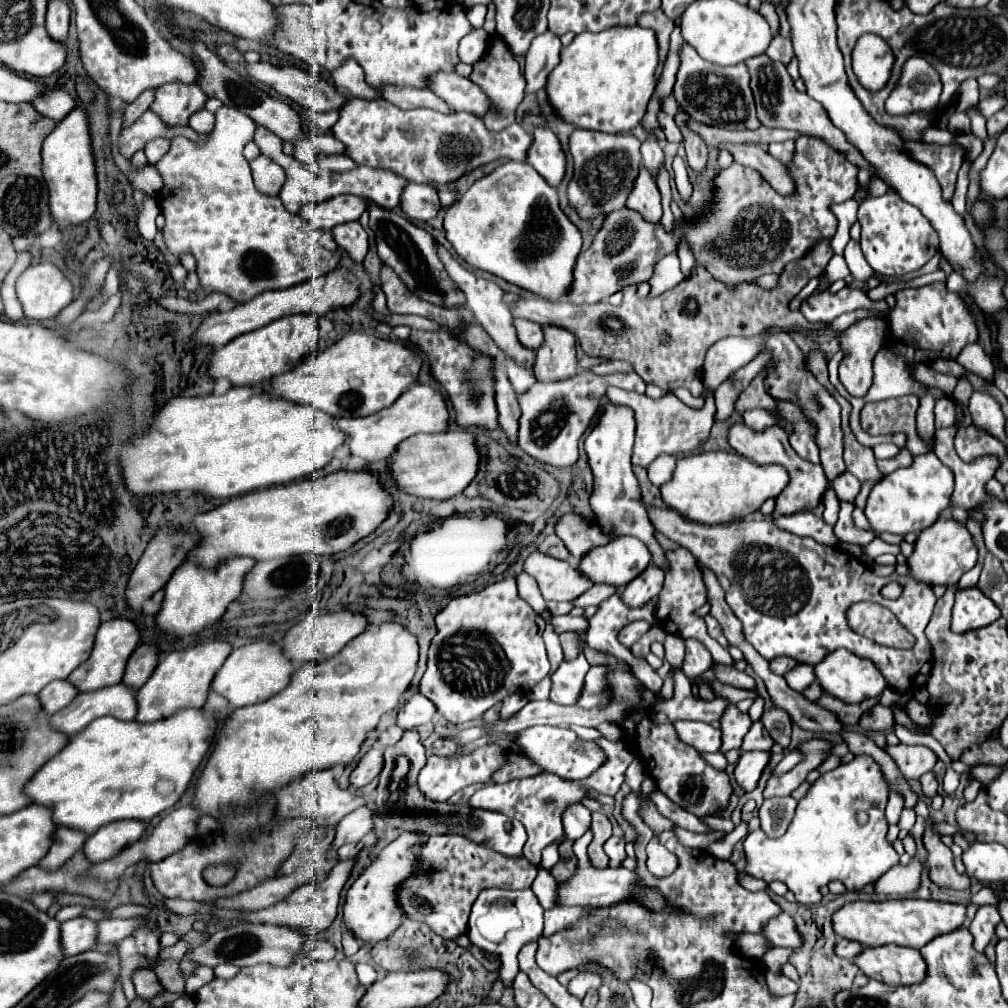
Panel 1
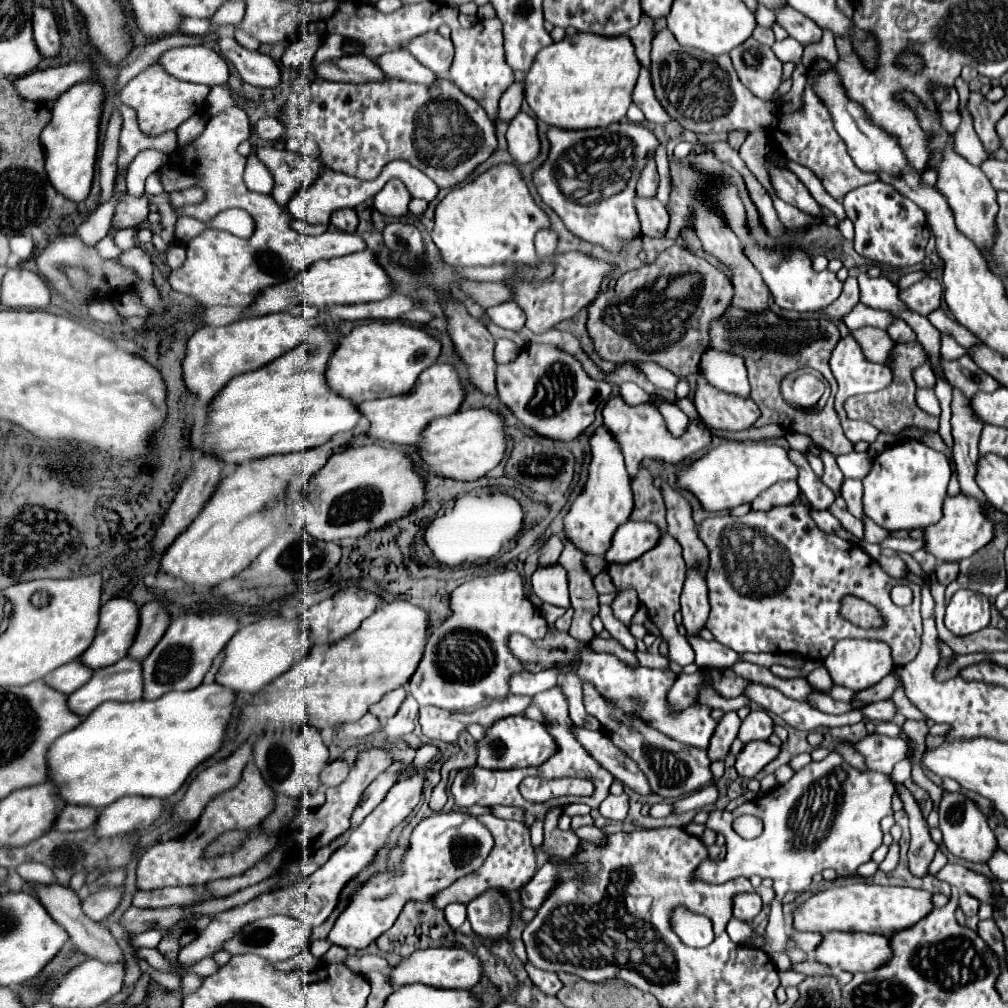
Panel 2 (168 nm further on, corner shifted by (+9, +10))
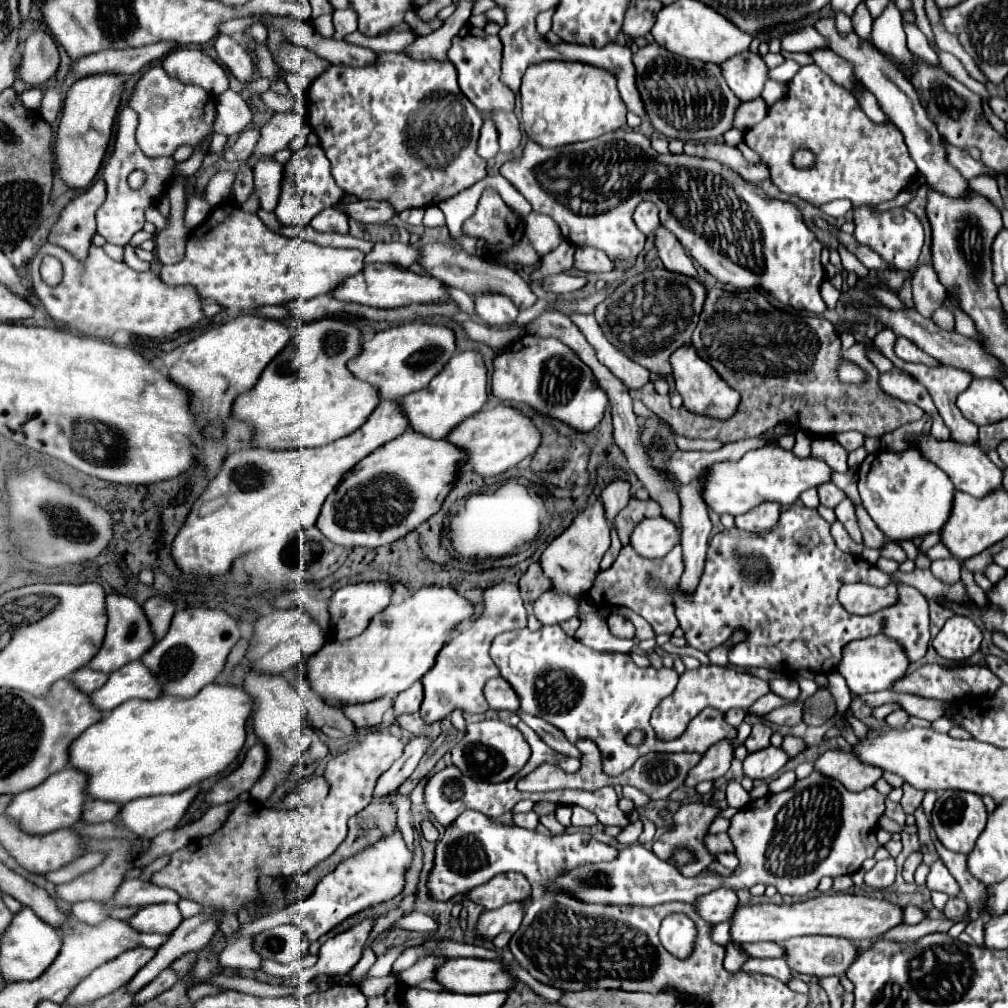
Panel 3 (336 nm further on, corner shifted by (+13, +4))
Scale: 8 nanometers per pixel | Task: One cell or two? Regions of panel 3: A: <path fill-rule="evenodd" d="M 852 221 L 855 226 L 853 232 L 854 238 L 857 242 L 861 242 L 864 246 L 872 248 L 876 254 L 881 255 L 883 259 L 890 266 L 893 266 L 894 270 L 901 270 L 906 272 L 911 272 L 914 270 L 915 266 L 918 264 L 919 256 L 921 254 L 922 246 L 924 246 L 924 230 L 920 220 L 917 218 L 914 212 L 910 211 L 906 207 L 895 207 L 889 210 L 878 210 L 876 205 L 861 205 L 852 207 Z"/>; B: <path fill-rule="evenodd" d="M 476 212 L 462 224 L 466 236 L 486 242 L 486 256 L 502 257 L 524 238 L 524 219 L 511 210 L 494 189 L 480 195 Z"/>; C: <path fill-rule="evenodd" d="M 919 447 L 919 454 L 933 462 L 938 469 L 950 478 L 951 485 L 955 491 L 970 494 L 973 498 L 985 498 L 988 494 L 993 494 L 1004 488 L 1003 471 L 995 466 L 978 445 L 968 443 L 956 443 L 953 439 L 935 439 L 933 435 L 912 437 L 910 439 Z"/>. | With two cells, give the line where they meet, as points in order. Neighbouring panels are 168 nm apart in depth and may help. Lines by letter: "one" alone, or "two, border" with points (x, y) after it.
A: one
B: one
C: one

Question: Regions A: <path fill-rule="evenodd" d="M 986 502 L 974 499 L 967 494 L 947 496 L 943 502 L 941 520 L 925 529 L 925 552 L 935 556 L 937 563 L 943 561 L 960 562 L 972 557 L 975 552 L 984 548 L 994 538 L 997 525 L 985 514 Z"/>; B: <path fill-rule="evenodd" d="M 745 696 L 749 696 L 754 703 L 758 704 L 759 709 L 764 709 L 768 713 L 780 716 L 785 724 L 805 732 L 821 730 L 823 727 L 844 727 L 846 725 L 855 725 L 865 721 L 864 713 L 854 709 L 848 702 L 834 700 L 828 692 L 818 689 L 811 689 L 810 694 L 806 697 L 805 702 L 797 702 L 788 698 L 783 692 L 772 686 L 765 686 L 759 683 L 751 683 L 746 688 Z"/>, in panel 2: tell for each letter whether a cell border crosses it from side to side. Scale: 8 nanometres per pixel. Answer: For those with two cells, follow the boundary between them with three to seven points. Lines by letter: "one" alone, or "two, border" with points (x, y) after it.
A: one
B: two, border (804, 703), (831, 714), (840, 714), (855, 709)

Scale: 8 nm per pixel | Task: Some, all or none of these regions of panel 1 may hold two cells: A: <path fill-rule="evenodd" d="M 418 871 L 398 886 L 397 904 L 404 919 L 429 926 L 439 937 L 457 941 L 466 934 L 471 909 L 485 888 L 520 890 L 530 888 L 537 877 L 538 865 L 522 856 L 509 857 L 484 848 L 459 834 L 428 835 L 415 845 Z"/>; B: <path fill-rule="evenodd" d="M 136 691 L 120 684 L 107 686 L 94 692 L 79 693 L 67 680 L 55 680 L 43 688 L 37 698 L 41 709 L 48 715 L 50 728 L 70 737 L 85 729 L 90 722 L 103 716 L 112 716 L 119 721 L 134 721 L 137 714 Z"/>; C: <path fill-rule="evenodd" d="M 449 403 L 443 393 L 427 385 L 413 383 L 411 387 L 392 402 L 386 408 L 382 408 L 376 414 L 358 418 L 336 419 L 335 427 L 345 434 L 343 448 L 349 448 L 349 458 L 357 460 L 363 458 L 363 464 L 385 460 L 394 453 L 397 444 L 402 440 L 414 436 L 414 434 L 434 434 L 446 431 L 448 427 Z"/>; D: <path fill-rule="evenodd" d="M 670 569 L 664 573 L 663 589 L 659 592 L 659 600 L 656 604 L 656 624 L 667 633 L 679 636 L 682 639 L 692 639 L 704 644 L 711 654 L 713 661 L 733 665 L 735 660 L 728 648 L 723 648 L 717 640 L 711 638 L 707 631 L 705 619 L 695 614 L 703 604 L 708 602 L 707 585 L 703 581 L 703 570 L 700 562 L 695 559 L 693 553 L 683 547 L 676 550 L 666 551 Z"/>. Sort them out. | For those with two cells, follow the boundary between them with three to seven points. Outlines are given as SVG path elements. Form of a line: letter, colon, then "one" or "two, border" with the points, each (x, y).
A: one
B: two, border (80, 693), (66, 705), (48, 715)
C: one
D: one

